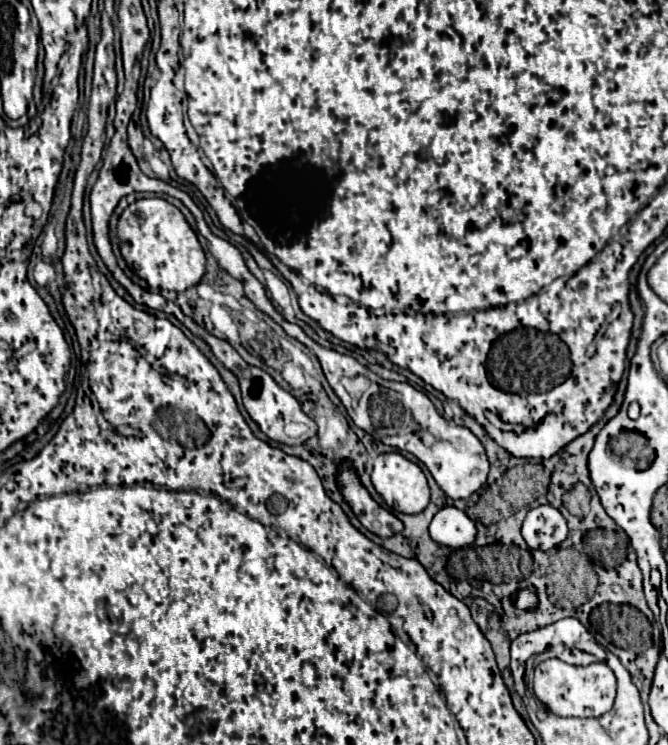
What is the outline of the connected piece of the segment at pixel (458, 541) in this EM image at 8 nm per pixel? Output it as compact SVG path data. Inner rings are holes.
M446 506L442 508L432 524L430 524L430 536L434 542L452 546L452 548L462 548L474 542L476 538L476 526L474 522L458 508Z

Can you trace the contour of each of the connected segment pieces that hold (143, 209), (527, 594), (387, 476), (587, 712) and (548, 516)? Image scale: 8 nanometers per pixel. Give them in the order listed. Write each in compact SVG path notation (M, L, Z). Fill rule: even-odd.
M142 198L142 200L136 200L134 204L130 204L118 220L118 240L120 240L122 258L126 260L128 268L134 274L138 274L142 280L146 280L152 290L162 288L162 290L182 292L182 290L196 286L206 272L206 256L198 242L198 236L186 222L184 214L176 206L172 206L170 202L166 202L162 198Z
M520 590L518 596L516 596L516 606L522 608L522 610L532 610L532 608L536 608L536 602L538 602L538 598L536 598L536 594L532 594L530 590Z
M388 452L388 454L376 456L374 472L372 472L372 484L374 484L376 492L384 498L384 502L396 512L420 514L430 502L430 488L428 488L424 472L420 470L418 464L410 462L408 458L404 458L398 452Z
M546 660L536 666L534 672L534 692L546 704L546 708L558 716L582 716L600 718L612 710L616 698L614 672L604 664L590 666L570 666L562 660Z
M540 505L530 510L522 524L522 538L532 550L552 550L568 538L565 518L551 505Z

